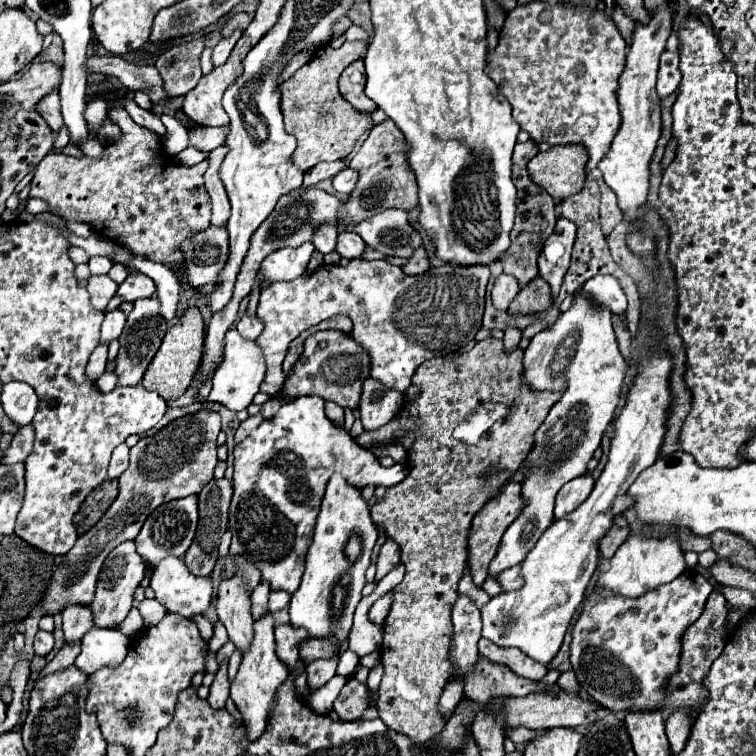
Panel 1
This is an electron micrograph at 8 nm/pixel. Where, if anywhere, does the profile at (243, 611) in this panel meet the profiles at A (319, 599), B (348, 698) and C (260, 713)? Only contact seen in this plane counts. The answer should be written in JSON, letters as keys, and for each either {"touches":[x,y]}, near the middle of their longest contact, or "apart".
{"A":"apart","B":"apart","C":{"touches":[252,637]}}

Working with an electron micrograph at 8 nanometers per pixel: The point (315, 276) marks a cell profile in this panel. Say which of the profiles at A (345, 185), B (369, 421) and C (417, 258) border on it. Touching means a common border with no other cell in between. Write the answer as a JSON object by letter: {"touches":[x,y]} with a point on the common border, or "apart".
{"A":"apart","B":{"touches":[385,386]},"C":{"touches":[412,274]}}

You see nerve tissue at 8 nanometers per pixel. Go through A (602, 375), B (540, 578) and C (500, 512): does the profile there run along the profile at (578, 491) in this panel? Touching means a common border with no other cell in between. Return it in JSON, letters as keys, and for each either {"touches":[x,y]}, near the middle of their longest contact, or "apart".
{"A":{"touches":[559,490]},"B":{"touches":[579,504]},"C":"apart"}

